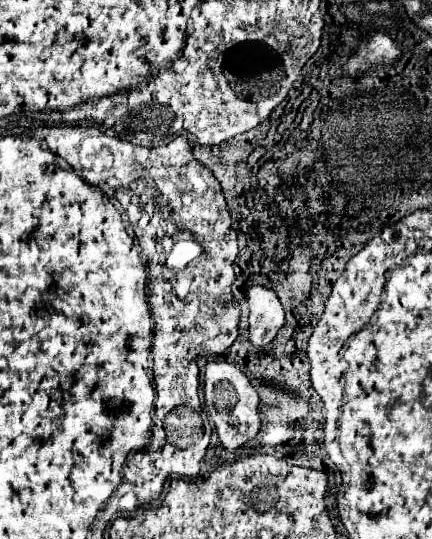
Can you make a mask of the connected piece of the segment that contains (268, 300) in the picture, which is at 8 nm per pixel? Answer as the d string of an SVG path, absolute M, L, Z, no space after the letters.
M250 286L244 296L250 310L250 342L256 348L266 346L284 326L284 308L276 292L264 286Z

